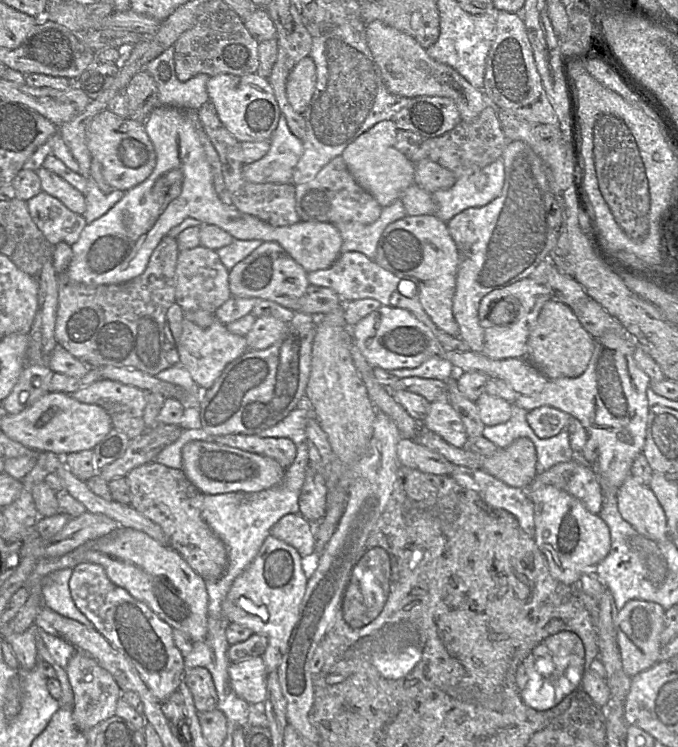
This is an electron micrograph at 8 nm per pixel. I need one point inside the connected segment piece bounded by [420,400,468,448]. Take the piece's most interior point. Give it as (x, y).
(442, 419)

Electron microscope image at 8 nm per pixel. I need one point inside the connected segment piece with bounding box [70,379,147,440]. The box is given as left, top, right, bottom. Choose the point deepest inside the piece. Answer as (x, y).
(125, 404)

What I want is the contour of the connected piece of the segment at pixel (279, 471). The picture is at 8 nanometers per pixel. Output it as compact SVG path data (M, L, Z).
M194 440L182 448L182 462L187 478L203 494L231 492L253 493L278 485L286 472L273 458L215 442Z

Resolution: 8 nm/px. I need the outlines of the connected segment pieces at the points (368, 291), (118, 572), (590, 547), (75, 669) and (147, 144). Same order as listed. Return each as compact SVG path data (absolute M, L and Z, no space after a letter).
M348 251L341 253L330 267L309 272L308 281L309 284L315 286L331 288L340 296L343 302L373 298L383 306L406 309L429 327L437 340L447 350L471 351L465 341L458 336L454 337L440 330L426 314L419 301L419 285L414 277L396 276L360 252Z
M120 527L110 534L93 540L95 544L87 551L85 562L101 565L108 578L117 586L127 590L135 599L145 603L173 629L180 630L190 640L199 642L208 632L209 596L206 581L169 545L163 545L143 531Z
M554 486L531 488L534 504L534 539L546 556L551 574L557 580L579 588L583 574L596 572L596 566L611 549L610 530L598 514L589 512L574 496Z
M76 652L66 671L74 693L73 719L80 730L88 730L115 715L122 690L107 670L87 654Z
M102 111L88 124L86 142L91 158L100 163L103 177L113 189L128 191L148 178L155 168L156 152L144 123L129 117Z

